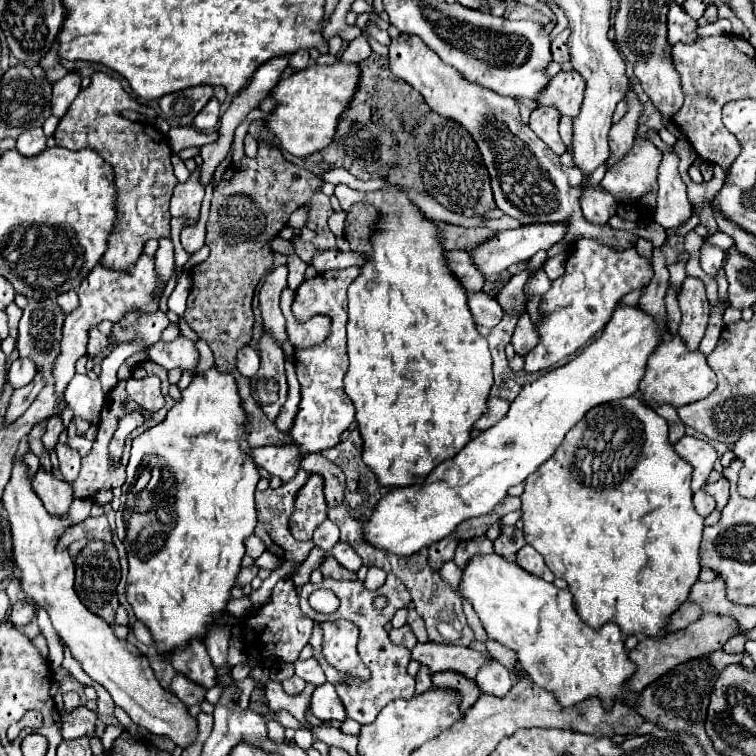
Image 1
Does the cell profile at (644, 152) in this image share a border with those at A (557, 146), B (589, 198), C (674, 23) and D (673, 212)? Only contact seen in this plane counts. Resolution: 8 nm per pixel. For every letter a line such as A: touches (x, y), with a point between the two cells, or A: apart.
A: apart
B: touches (607, 191)
C: apart
D: touches (657, 172)

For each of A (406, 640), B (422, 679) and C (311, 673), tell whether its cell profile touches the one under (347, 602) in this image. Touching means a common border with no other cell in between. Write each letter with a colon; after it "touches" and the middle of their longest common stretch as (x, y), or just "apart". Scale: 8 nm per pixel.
A: touches (397, 644)
B: touches (415, 685)
C: touches (320, 667)

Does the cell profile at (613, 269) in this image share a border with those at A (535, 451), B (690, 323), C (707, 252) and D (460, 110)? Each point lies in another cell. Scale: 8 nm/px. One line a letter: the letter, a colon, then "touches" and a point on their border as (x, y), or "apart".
A: touches (610, 317)
B: apart
C: apart
D: touches (601, 243)

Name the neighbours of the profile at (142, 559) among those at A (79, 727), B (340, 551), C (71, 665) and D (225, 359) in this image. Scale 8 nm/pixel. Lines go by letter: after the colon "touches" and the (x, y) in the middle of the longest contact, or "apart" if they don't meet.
A: apart
B: apart
C: apart
D: touches (239, 397)

